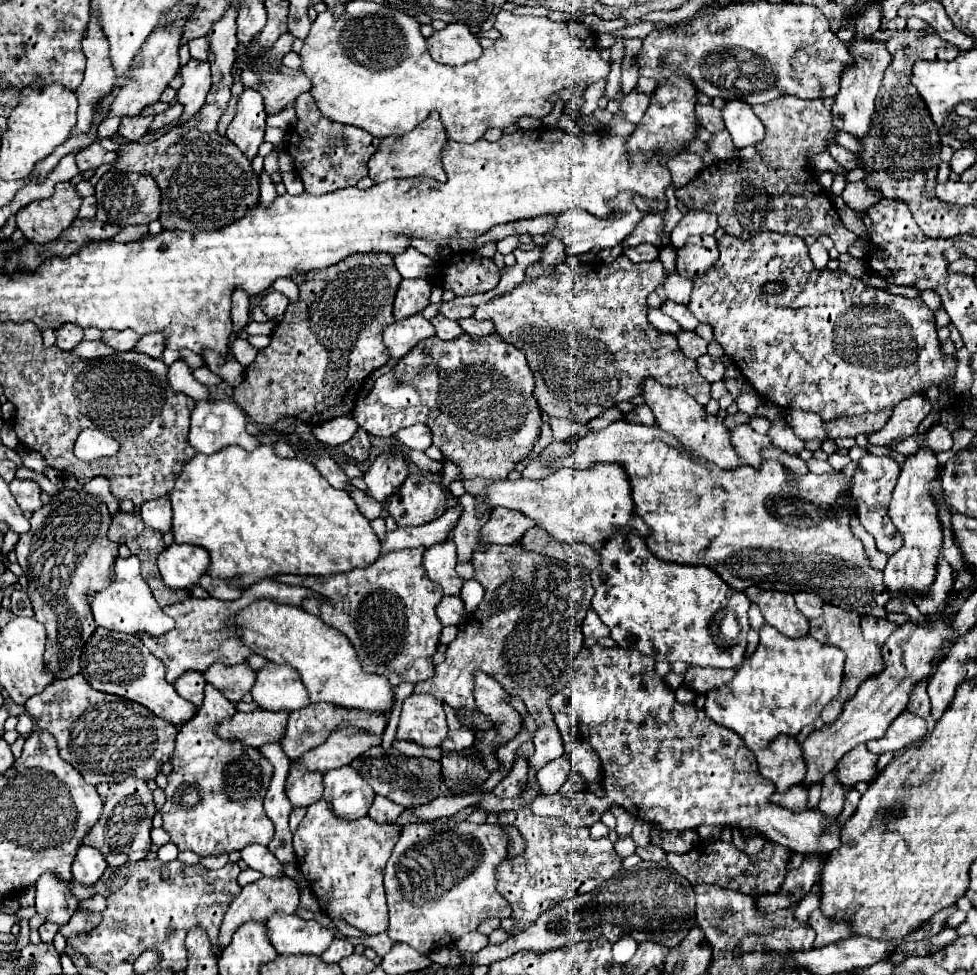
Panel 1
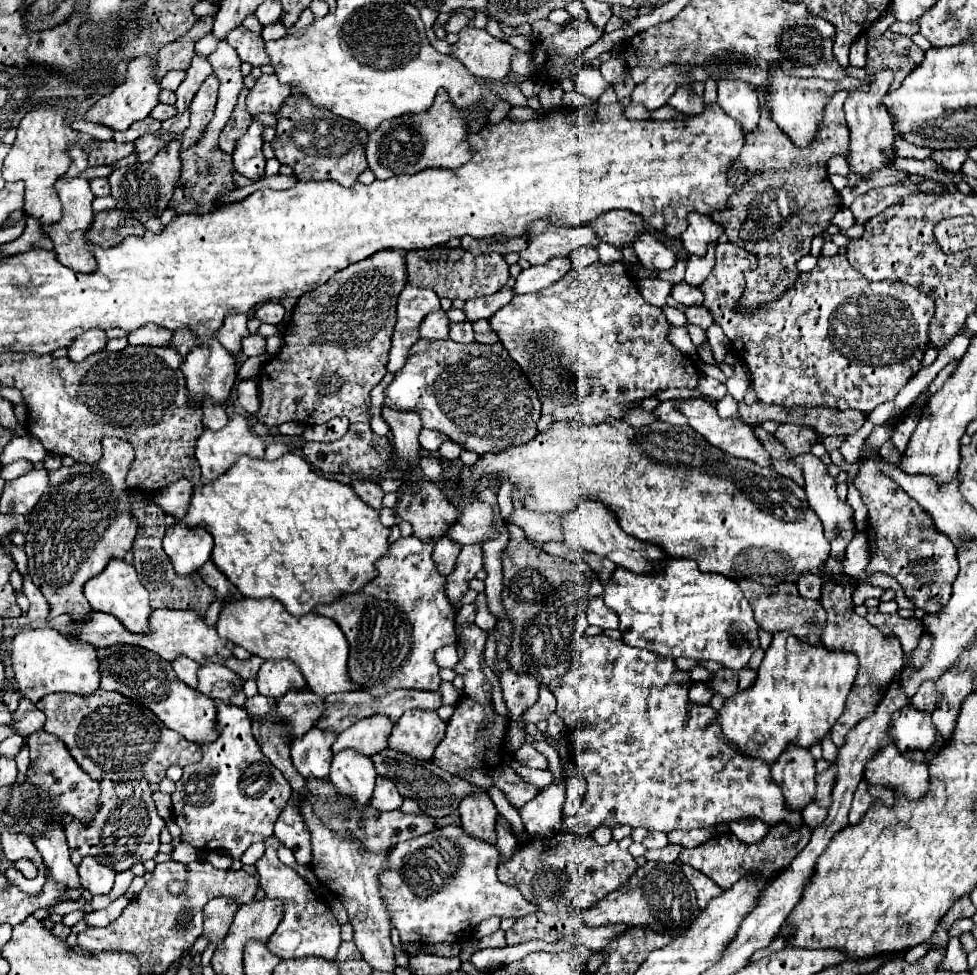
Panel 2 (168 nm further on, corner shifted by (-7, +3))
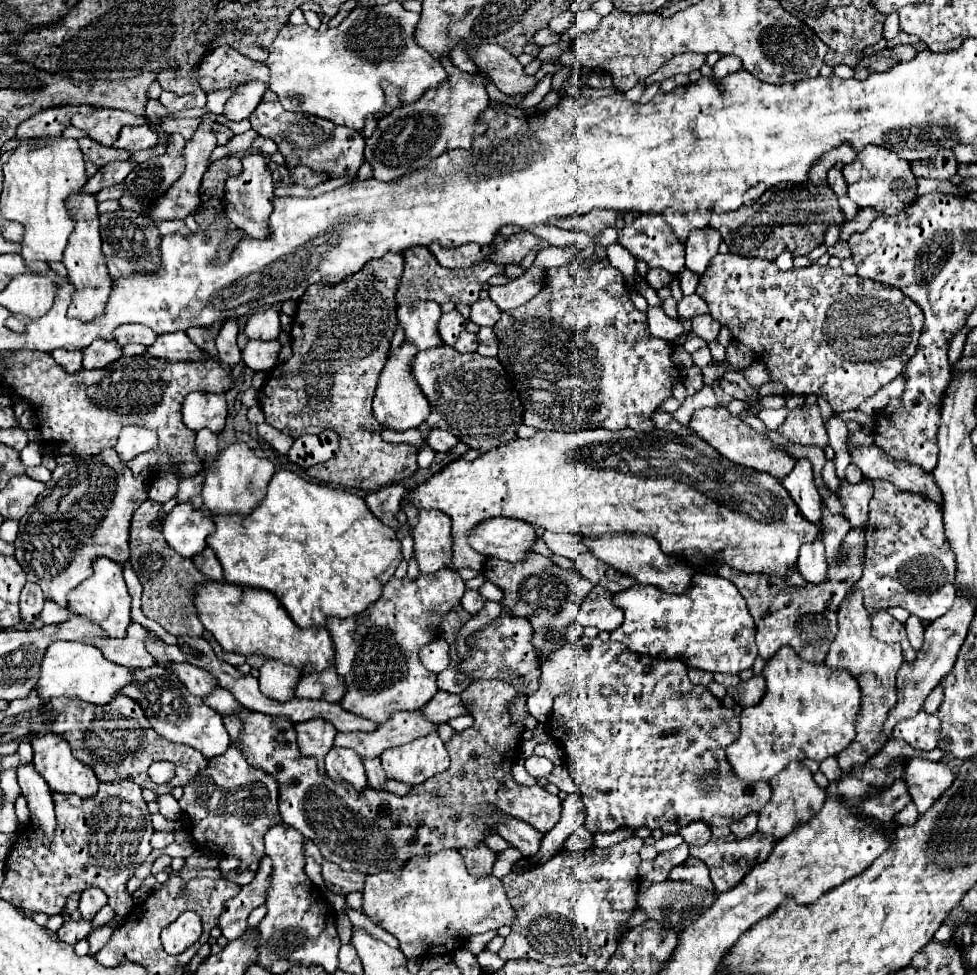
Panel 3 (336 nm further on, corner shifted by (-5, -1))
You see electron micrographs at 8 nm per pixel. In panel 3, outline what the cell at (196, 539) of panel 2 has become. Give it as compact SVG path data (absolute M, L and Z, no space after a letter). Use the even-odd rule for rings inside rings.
M190 503L176 505L162 523L166 543L182 557L194 557L206 549L206 537L214 531L210 511L194 511Z

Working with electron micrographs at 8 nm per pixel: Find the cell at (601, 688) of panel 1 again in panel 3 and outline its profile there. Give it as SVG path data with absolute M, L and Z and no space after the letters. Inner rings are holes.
M578 639L580 647L580 659L584 659L582 667L574 675L574 681L570 683L570 691L558 695L554 699L554 713L550 717L550 735L560 743L568 753L568 763L572 771L572 779L578 787L578 793L582 795L582 801L586 805L586 823L584 827L590 833L612 833L618 829L662 829L664 833L670 831L670 825L676 829L676 833L692 823L702 821L710 827L722 827L732 825L734 821L744 819L748 813L760 813L762 807L768 803L770 797L770 785L768 783L738 783L734 779L734 771L730 771L730 763L726 763L726 747L736 739L738 735L738 717L732 709L724 707L720 699L716 699L704 685L694 685L686 675L686 665L678 659L662 661L662 659L650 659L650 655L638 655L630 651L624 643L618 641L602 641L602 639Z

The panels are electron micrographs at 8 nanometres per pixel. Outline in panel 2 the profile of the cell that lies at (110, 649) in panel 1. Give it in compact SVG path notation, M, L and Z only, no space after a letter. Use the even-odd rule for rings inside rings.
M108 647L98 649L100 655L100 687L104 691L118 691L128 699L134 699L148 707L158 719L168 727L178 731L184 739L192 743L212 743L218 737L218 719L216 719L216 701L208 699L200 691L194 691L186 683L182 683L170 661L160 659L160 655L152 655L152 651L144 651L138 647Z

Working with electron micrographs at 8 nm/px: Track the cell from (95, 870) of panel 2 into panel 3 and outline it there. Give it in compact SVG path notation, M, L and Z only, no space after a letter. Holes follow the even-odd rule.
M88 887L86 891L82 891L80 905L78 905L78 909L82 913L82 919L90 921L106 903L108 903L106 893L100 887Z

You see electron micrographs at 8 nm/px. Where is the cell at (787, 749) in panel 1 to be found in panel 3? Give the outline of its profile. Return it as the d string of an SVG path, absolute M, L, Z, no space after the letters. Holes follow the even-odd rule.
M800 761L790 763L778 775L774 775L770 787L772 787L772 797L760 813L758 831L764 835L772 835L776 839L786 837L790 831L794 831L794 827L798 827L798 823L806 823L806 819L812 819L822 809L822 803L826 801L824 789L820 789L814 783L810 769L804 767Z

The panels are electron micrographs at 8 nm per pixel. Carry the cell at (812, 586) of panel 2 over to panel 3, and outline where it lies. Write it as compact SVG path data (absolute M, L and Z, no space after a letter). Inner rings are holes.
M816 539L814 543L802 545L800 557L798 557L798 573L808 583L824 583L826 581L826 571L828 571L828 565L826 565L822 541Z

